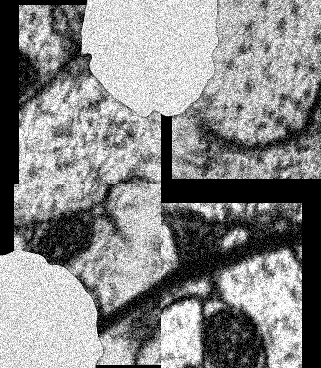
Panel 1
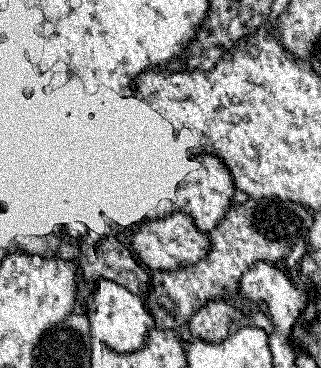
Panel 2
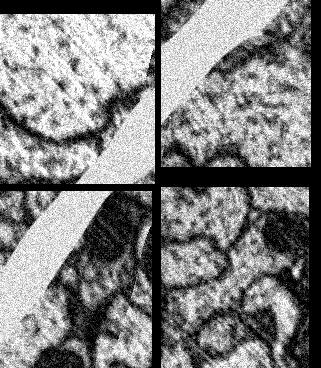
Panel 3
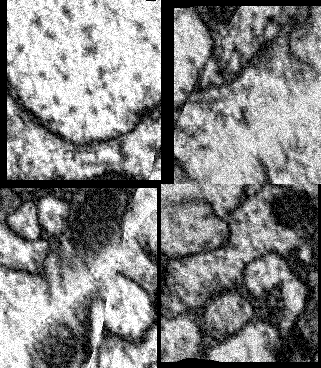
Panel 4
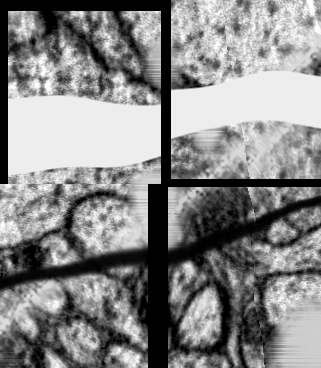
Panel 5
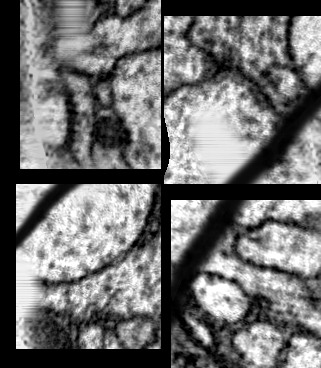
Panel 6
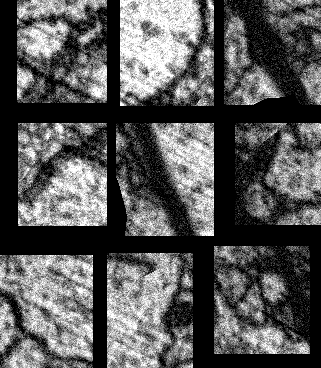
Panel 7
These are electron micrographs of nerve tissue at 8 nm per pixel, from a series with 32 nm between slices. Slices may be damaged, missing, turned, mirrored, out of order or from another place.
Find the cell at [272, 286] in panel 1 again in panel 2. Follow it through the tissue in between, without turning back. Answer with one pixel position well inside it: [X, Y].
[11, 313]

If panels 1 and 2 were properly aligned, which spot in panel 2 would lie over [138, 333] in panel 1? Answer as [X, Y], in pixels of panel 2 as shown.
[183, 333]

